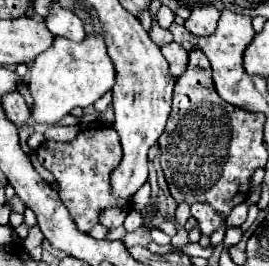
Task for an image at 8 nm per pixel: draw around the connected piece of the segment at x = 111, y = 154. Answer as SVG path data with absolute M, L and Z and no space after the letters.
M113 127L83 129L71 143L43 141L37 149L37 157L39 163L55 175L55 181L59 185L59 197L79 231L87 233L93 225L97 225L97 217L107 205L127 205L127 201L113 199L109 185L109 175L121 159L121 143Z

